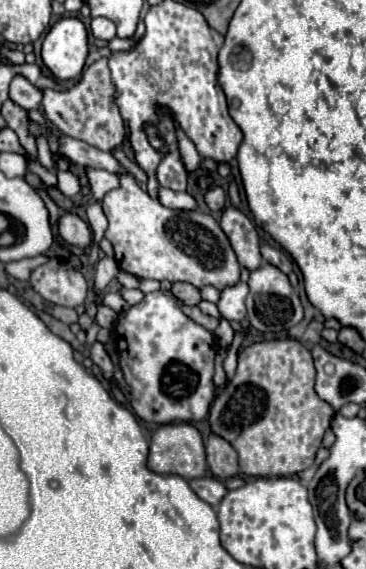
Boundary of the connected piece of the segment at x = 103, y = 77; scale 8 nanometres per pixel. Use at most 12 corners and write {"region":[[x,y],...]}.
{"region":[[107,58],[67,92],[41,88],[45,118],[111,152],[127,128]]}

